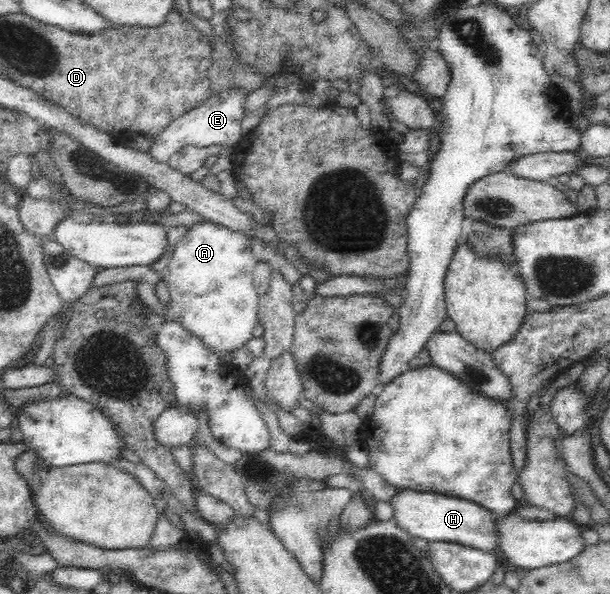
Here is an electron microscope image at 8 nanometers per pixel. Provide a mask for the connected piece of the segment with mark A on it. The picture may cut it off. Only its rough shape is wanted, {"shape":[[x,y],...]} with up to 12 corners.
{"shape":[[207,220],[164,273],[171,316],[220,355],[260,296],[243,235]]}

